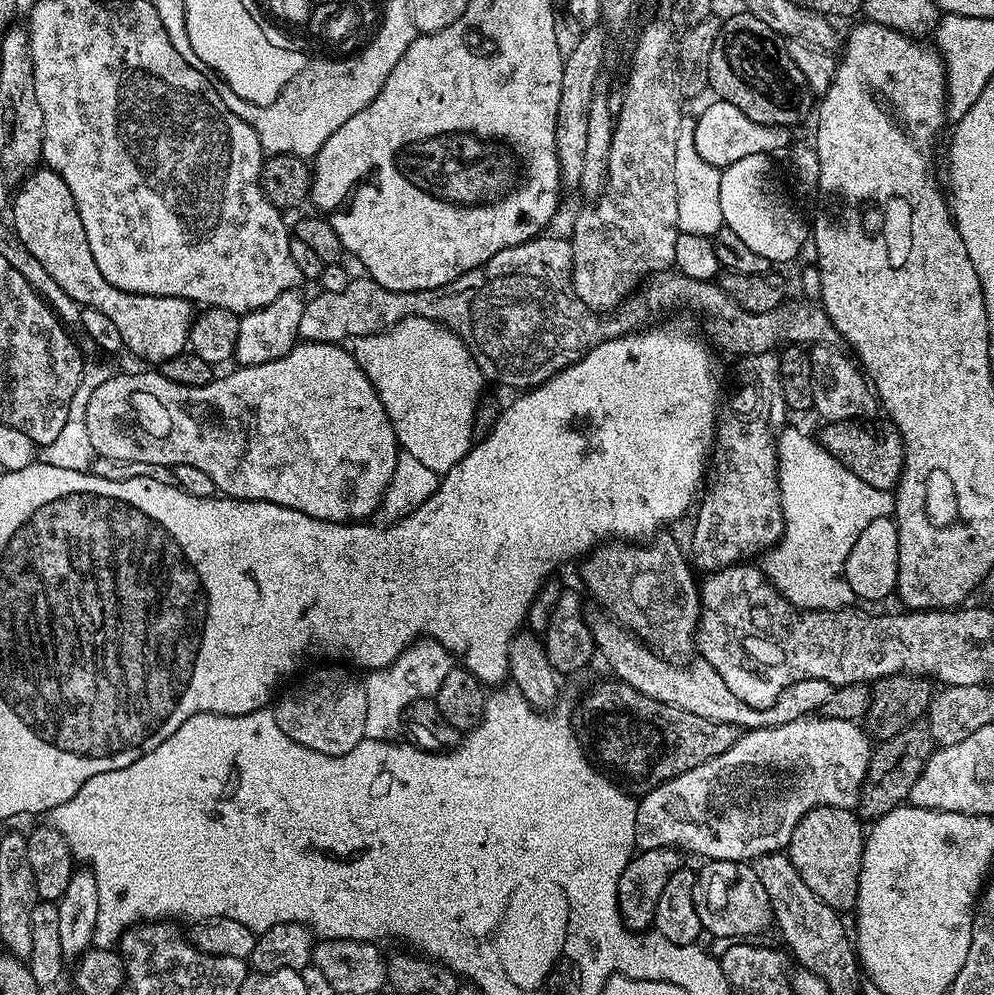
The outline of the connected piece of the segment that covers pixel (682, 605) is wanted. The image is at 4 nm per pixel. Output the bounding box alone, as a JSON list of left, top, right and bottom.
[580,530,700,658]

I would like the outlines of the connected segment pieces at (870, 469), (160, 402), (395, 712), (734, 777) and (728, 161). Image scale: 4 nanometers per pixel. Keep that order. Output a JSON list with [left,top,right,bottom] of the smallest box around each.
[[818,420,904,489],[86,340,402,524],[362,638,454,740],[634,714,873,862],[693,98,791,168]]

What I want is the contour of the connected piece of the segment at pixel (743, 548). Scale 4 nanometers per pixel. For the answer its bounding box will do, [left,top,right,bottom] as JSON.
[690,351,790,574]

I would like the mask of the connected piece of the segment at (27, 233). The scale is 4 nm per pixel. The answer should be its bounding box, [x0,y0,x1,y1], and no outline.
[10,166,194,362]

